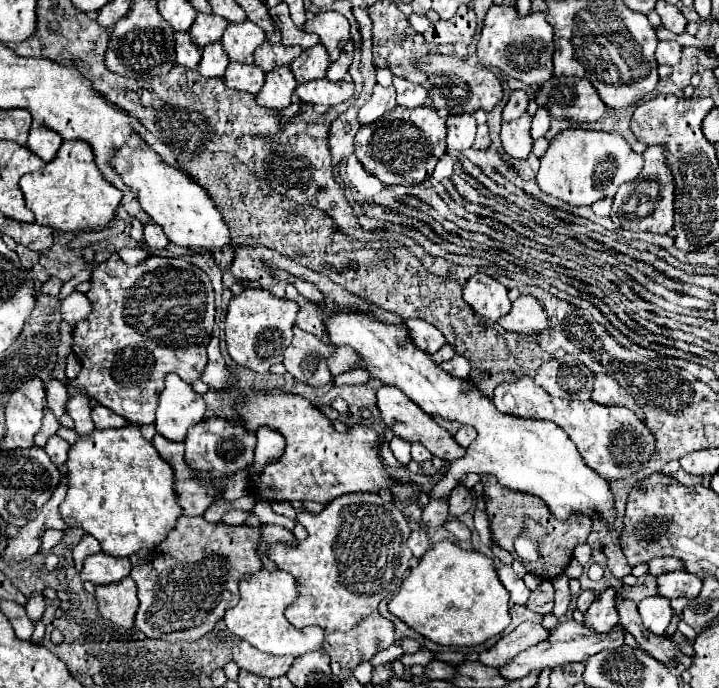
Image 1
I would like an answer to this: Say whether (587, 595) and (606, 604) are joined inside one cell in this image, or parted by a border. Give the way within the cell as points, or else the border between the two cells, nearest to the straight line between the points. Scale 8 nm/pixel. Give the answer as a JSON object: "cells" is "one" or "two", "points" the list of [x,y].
{"cells":"two","points":[[584,614],[586,613],[586,610],[588,610],[588,608],[590,608],[590,606],[597,600],[597,597],[599,597],[599,593]]}

